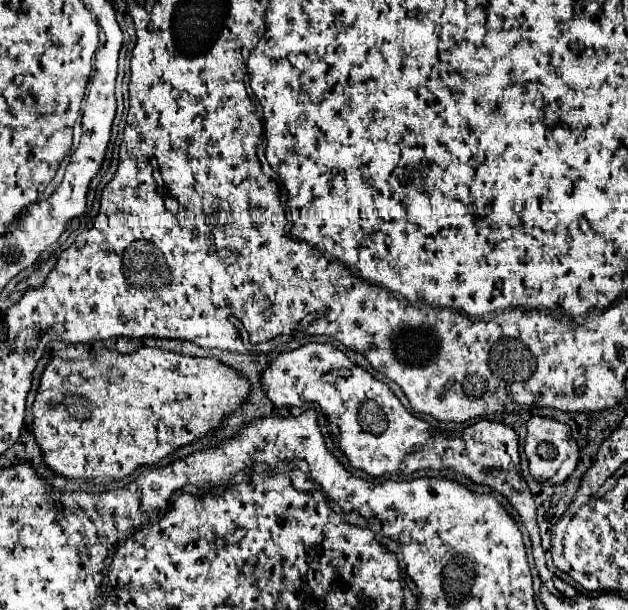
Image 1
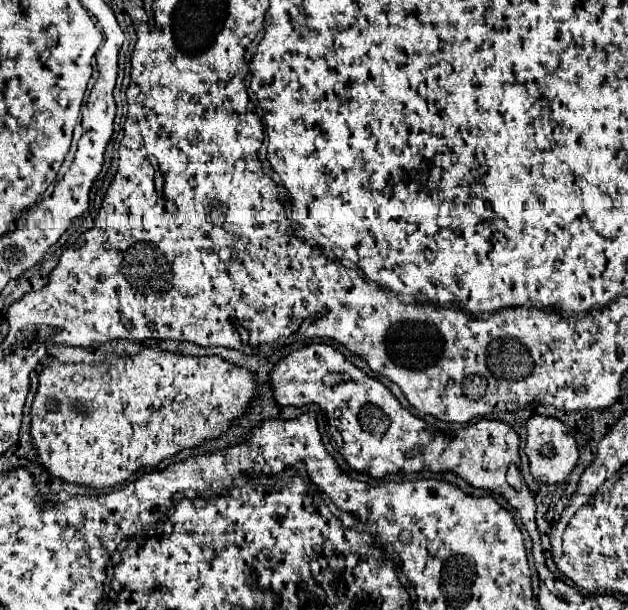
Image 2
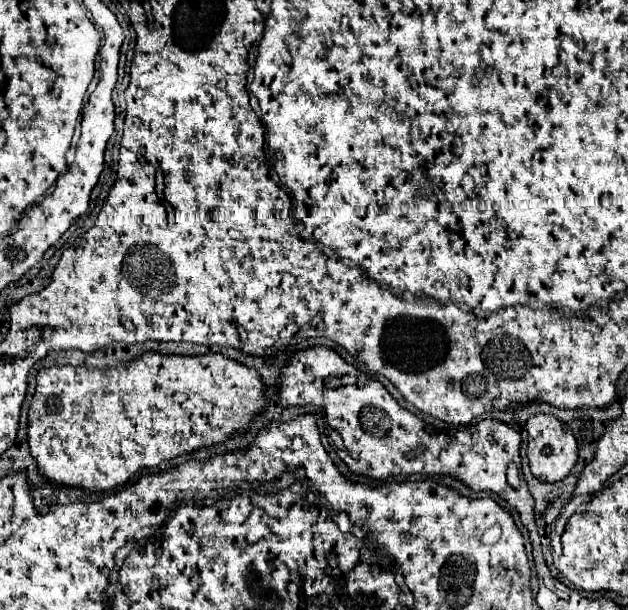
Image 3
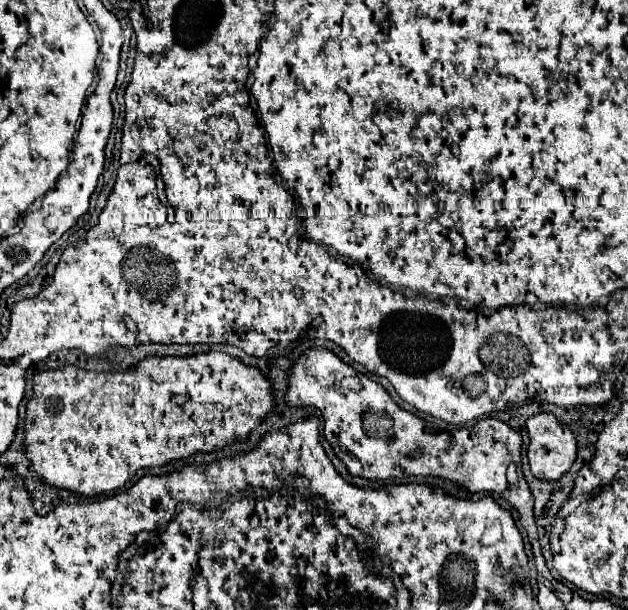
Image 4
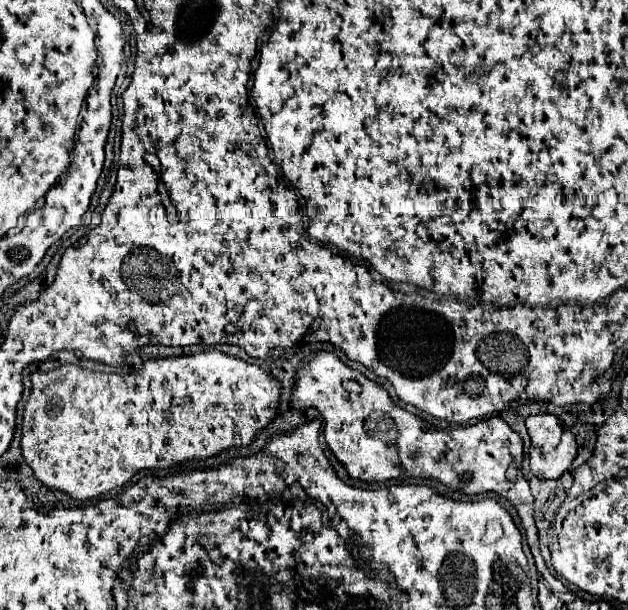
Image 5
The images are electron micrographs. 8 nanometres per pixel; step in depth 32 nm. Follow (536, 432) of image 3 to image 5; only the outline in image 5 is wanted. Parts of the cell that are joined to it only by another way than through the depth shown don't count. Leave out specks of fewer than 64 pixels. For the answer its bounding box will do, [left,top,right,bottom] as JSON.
[526,414,576,480]

